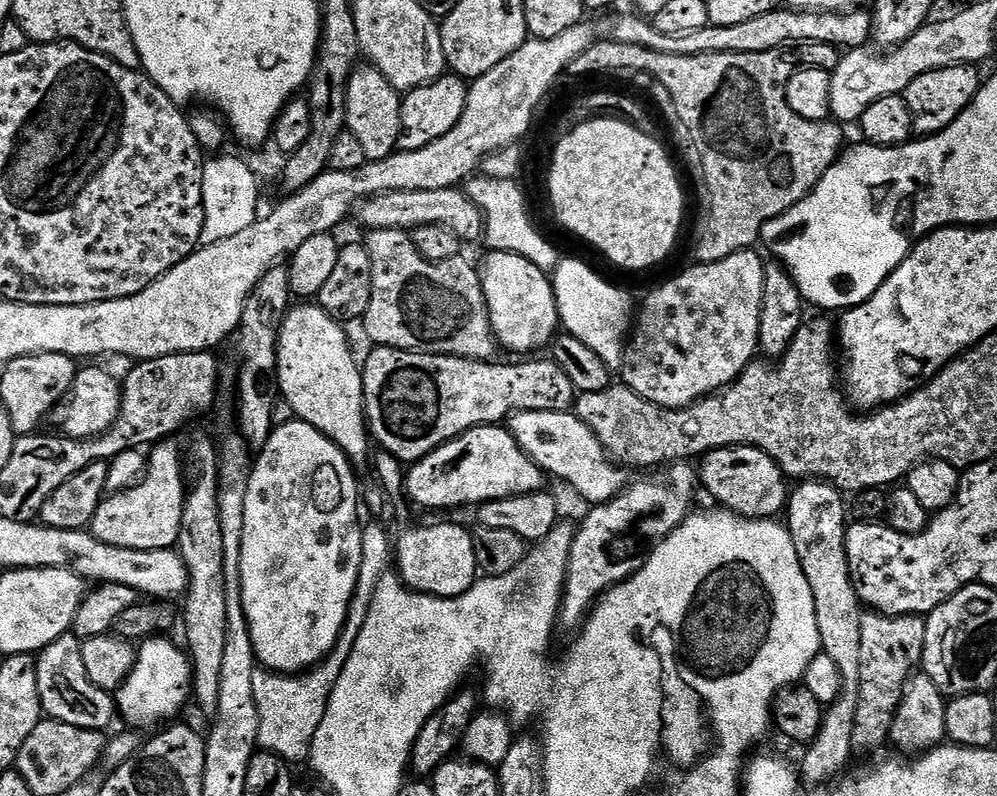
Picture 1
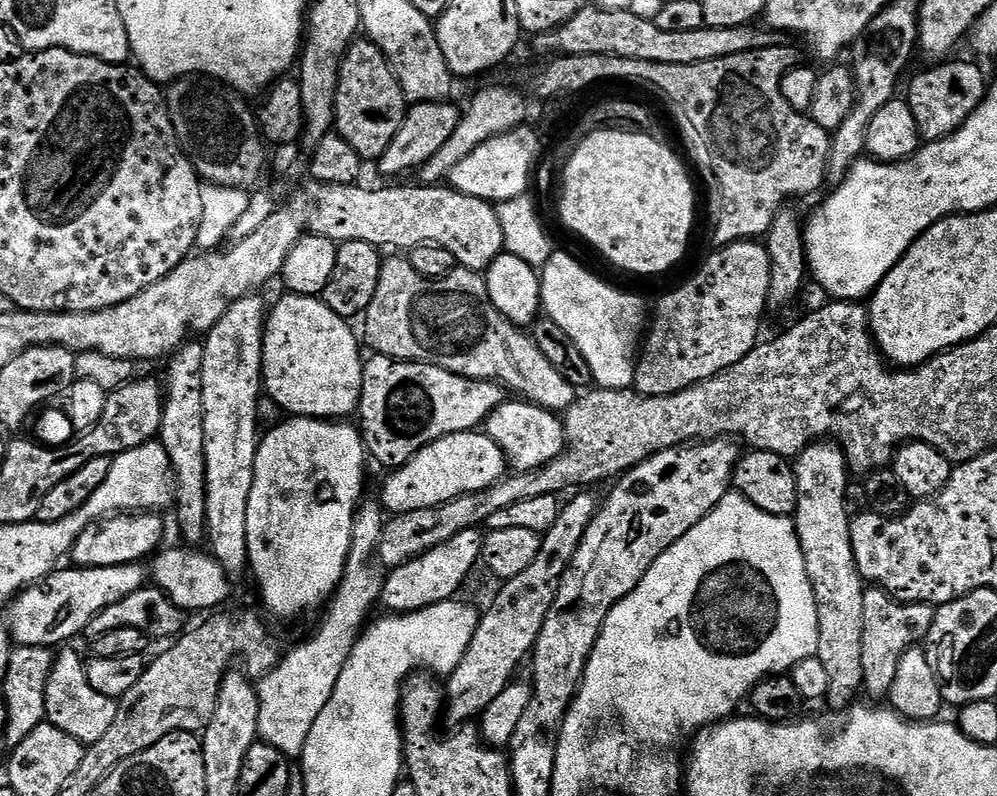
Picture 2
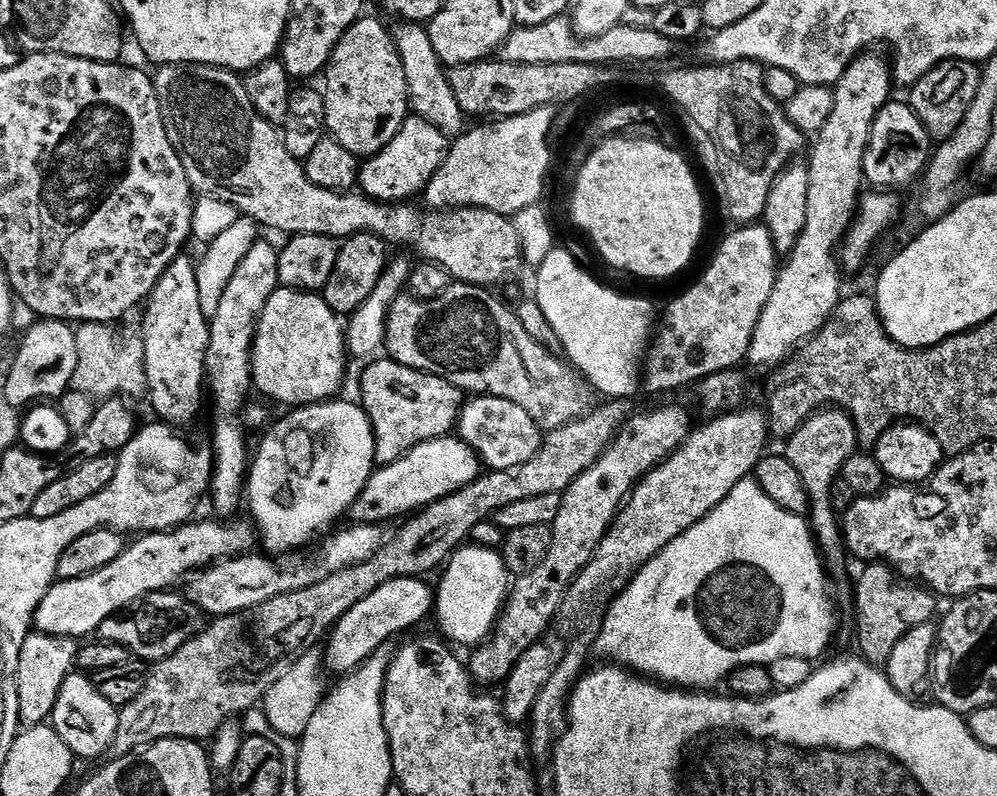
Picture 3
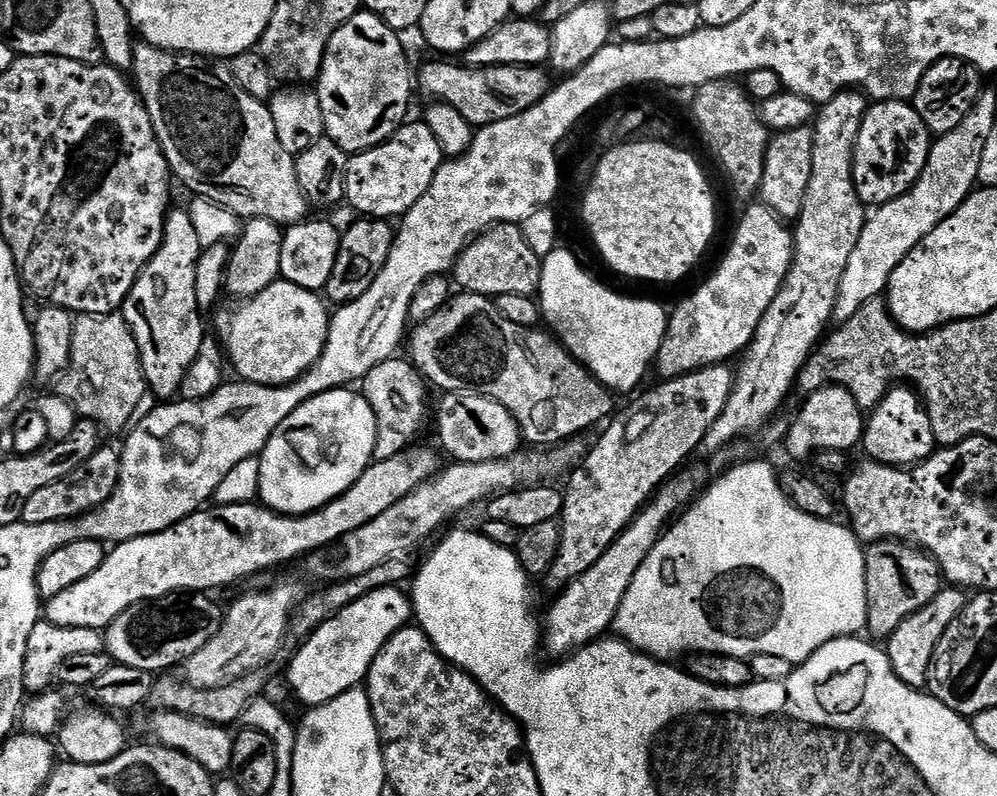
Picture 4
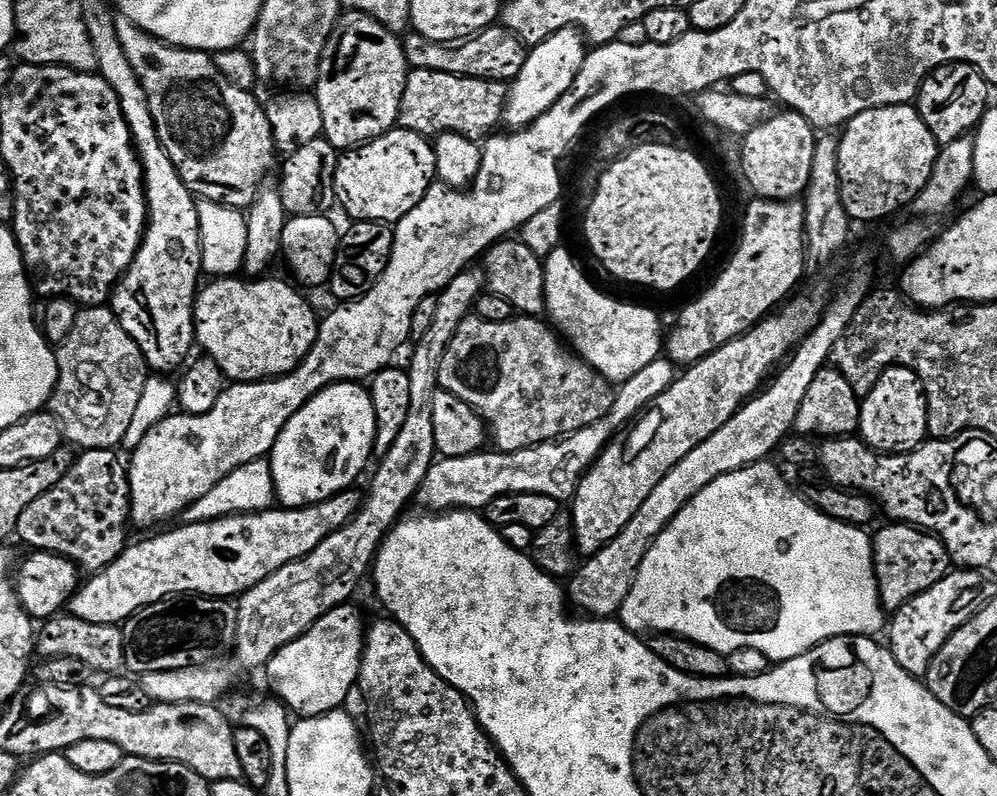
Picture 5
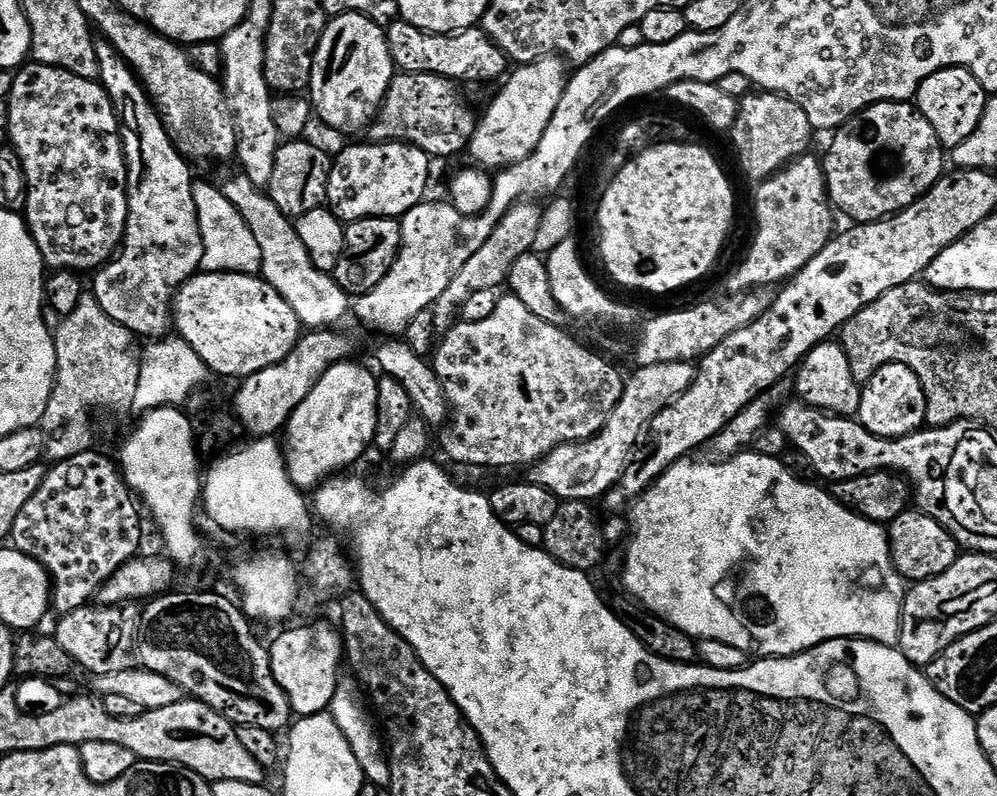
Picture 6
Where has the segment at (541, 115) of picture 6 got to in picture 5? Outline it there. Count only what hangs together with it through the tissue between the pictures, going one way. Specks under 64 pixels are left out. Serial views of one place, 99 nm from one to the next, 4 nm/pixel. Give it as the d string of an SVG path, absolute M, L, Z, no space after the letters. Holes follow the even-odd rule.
M563 28L558 34L550 34L546 42L535 45L526 58L526 66L522 66L515 80L511 81L503 123L509 124L509 129L519 130L530 127L538 117L546 114L546 110L574 86L574 78L578 78L582 70L585 55L586 37L578 28Z

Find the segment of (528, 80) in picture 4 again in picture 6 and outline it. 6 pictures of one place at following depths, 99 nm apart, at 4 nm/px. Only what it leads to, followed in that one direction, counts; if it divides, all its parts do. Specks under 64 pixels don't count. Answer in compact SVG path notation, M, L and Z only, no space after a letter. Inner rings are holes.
M400 72L393 78L390 90L386 90L380 112L367 129L367 139L378 144L413 144L437 161L463 153L476 130L478 112L464 101L460 88L457 81L434 74Z

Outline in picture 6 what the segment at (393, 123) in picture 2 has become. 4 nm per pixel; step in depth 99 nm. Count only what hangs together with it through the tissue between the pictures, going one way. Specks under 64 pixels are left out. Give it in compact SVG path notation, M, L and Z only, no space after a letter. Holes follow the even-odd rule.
M357 12L333 16L314 54L311 106L326 127L336 132L363 133L376 119L386 90L390 90L397 74L396 63L390 56L388 33L381 25Z

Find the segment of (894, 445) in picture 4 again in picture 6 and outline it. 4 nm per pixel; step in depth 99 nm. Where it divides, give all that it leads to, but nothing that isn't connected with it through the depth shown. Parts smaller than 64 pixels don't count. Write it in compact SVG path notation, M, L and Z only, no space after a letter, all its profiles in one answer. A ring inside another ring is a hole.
M887 364L882 366L863 385L860 393L860 424L870 434L887 440L897 440L903 436L911 436L925 427L928 418L928 399L924 393L922 382L914 370L905 364Z

